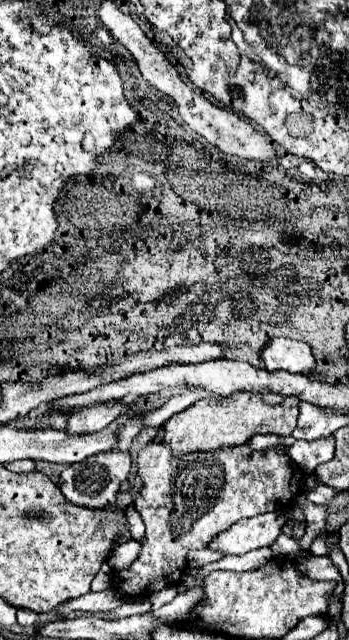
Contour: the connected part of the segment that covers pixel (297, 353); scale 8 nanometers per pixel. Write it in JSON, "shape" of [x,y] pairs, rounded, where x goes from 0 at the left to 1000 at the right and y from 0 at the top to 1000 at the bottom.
{"shape":[[[782,528],[748,550],[748,563],[765,578],[822,578],[840,584],[880,584],[903,578],[891,541],[834,528]]]}

